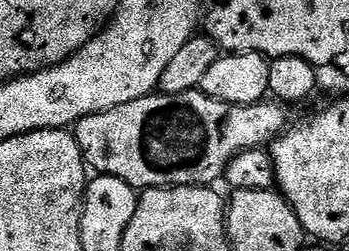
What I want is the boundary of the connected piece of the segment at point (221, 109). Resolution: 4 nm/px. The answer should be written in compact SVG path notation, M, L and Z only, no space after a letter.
M191 89L185 93L162 93L153 91L147 97L134 99L134 103L122 103L122 107L110 107L110 111L98 111L94 115L86 115L82 120L76 122L74 136L84 156L85 166L89 170L96 169L92 171L105 177L122 179L126 183L130 183L133 189L137 191L164 189L167 185L203 185L205 187L212 187L217 184L215 182L216 180L219 182L223 178L224 173L228 170L228 165L238 154L267 146L284 132L286 126L289 124L288 117L284 114L284 109L285 106L283 104L273 103L268 99L260 101L257 105L235 105L234 103L226 103L225 101L219 101L210 95L200 92L199 89Z

